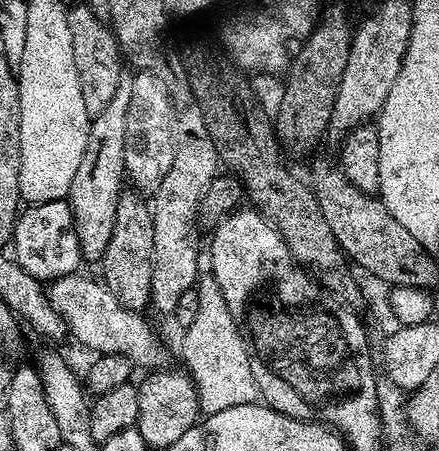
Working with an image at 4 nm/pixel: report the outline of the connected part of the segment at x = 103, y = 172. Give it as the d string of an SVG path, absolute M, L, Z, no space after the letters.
M123 86L116 87L104 110L85 129L85 137L79 150L79 158L75 160L75 167L65 183L60 204L65 209L69 233L75 241L79 242L79 250L86 261L100 261L105 254L105 247L109 241L109 231L113 228L113 219L117 217L119 201L117 195L123 192L121 178L122 165L122 121L125 113L127 92Z

